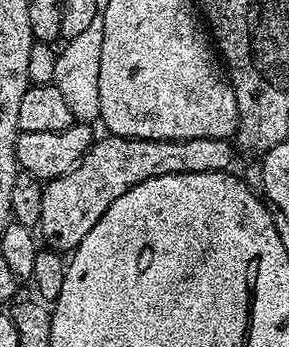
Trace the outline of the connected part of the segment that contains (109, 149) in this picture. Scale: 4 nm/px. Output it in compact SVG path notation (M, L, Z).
M106 135L106 140L94 139L93 144L85 152L84 158L67 174L48 181L43 187L43 211L39 218L39 236L45 240L50 249L58 254L72 253L74 248L91 234L91 226L103 218L107 206L115 202L115 198L123 198L127 190L147 182L151 178L159 178L167 174L203 174L204 172L224 172L232 169L235 148L229 140L219 138L191 138L190 140L140 140L130 136Z

